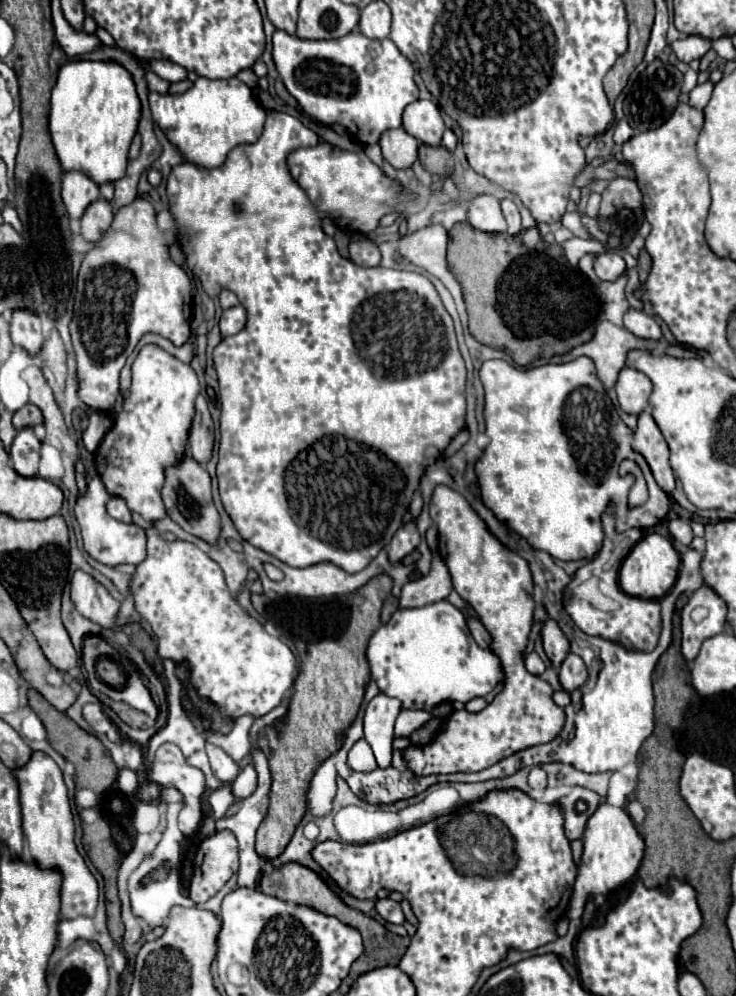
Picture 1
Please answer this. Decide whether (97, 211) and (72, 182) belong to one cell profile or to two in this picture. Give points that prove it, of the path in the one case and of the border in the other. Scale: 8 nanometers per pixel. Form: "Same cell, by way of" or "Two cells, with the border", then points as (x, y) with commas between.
Two cells, with the border (78, 221), (83, 216), (85, 209), (93, 201), (98, 200), (100, 196)

